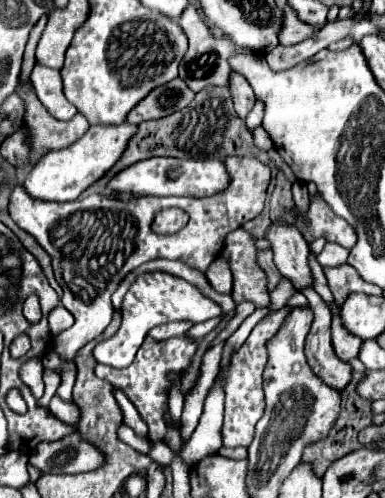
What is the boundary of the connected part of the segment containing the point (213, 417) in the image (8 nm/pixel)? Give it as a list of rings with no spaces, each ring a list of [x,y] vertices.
[[[220,376],[214,380],[212,390],[204,402],[204,414],[196,432],[190,440],[182,444],[180,456],[186,460],[186,466],[194,466],[204,456],[216,454],[222,446],[222,418],[224,418],[224,390]]]

